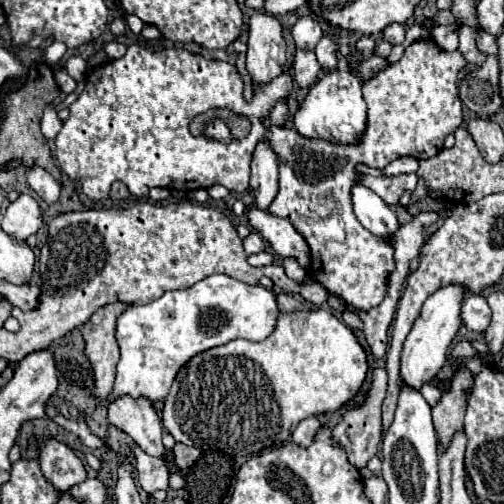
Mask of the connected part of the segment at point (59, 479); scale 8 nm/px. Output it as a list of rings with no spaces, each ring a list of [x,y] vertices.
[[[45,440],[41,444],[41,458],[39,458],[43,476],[53,484],[57,490],[69,490],[87,480],[87,470],[81,458],[75,456],[71,448],[57,440]]]

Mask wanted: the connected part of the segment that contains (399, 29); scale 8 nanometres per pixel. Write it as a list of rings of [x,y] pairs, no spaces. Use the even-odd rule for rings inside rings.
[[[389,24],[385,30],[383,30],[383,40],[387,40],[389,44],[401,44],[405,40],[406,26],[403,24]]]

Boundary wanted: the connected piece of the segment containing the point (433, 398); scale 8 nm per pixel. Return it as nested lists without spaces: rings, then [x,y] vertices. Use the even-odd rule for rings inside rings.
[[[423,384],[419,392],[423,394],[423,398],[427,400],[427,404],[429,404],[429,406],[435,406],[435,404],[439,402],[439,396],[441,396],[441,392],[439,392],[435,386],[431,386],[431,384]]]

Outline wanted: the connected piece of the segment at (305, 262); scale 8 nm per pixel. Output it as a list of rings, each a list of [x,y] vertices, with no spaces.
[[[253,206],[249,210],[249,224],[271,244],[271,248],[281,258],[295,258],[303,270],[309,270],[311,250],[305,238],[287,220],[269,216],[269,212],[257,210]]]

